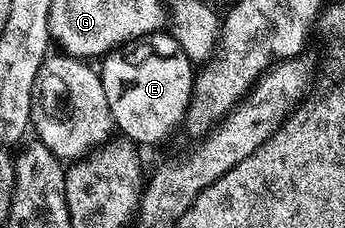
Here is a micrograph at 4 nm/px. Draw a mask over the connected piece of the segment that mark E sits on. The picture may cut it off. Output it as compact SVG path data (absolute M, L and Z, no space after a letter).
M153 34L133 40L131 44L121 44L103 57L99 65L102 90L106 90L106 102L110 102L110 114L113 125L121 137L127 138L137 146L156 144L164 140L176 127L185 123L188 115L188 103L192 97L194 83L194 65L186 58L182 46L171 34Z

